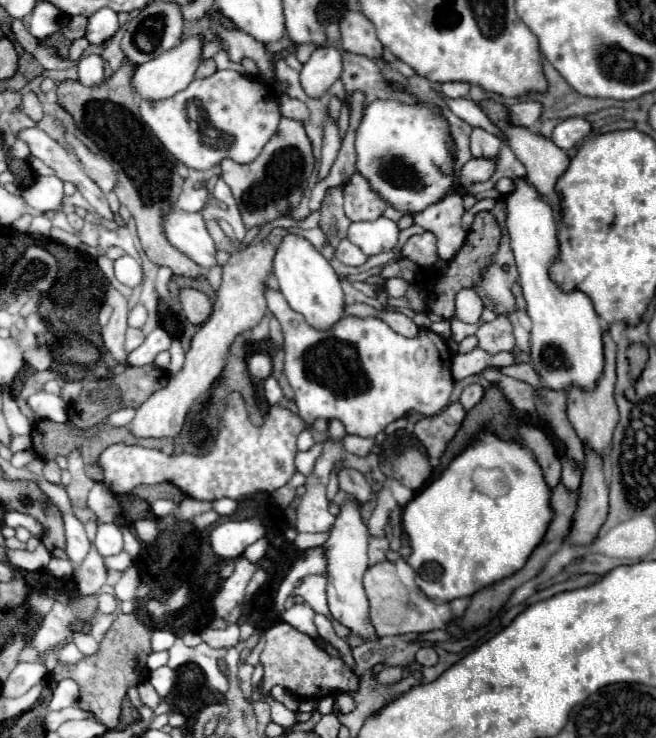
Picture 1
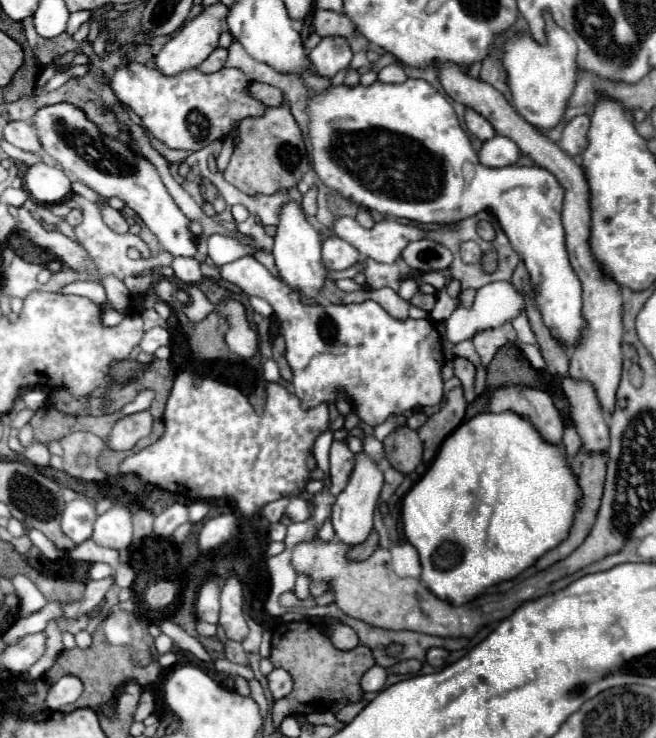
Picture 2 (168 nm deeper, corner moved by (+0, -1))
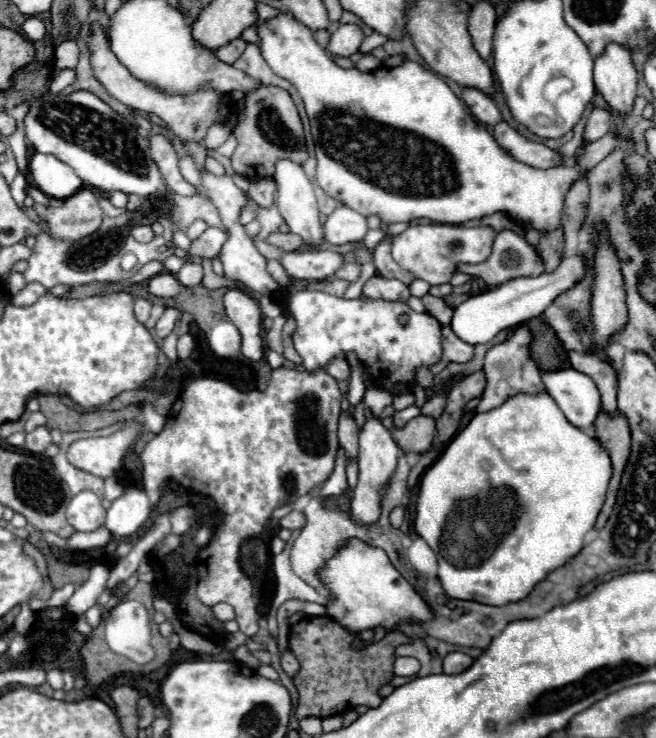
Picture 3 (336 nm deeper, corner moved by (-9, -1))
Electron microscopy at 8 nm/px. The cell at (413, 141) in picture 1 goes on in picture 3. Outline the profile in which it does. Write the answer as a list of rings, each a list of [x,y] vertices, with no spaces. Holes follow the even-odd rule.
[[[280,11],[276,17],[264,19],[264,21],[258,21],[258,23],[260,23],[260,43],[258,45],[260,45],[262,57],[266,59],[266,63],[270,65],[270,69],[276,75],[280,75],[282,79],[288,79],[298,89],[298,93],[300,93],[300,97],[304,101],[304,107],[306,107],[306,113],[308,113],[308,119],[310,119],[310,125],[312,125],[312,137],[314,137],[314,143],[316,143],[316,159],[318,159],[316,181],[318,181],[318,185],[330,197],[342,201],[344,205],[348,205],[354,211],[360,211],[364,217],[378,215],[382,219],[382,223],[394,223],[394,221],[406,221],[408,223],[412,219],[430,219],[434,223],[454,223],[454,225],[460,225],[460,223],[482,219],[486,215],[502,211],[502,213],[510,215],[514,221],[530,225],[530,227],[534,227],[540,233],[552,233],[552,231],[560,229],[562,223],[564,223],[564,199],[566,199],[566,193],[570,191],[570,187],[578,179],[582,179],[584,173],[588,173],[592,167],[596,167],[608,153],[612,153],[616,143],[618,143],[618,137],[614,133],[608,133],[606,137],[602,137],[602,139],[598,139],[594,143],[588,143],[584,147],[582,155],[578,159],[570,161],[572,165],[558,165],[558,167],[550,167],[550,169],[536,169],[536,167],[524,165],[524,163],[508,157],[508,153],[504,149],[500,149],[496,139],[482,125],[478,127],[478,123],[470,115],[468,107],[462,105],[462,101],[452,93],[452,89],[438,75],[434,75],[432,71],[424,69],[422,65],[418,65],[414,61],[404,61],[400,67],[394,67],[394,69],[380,67],[380,69],[370,71],[370,73],[360,73],[358,69],[348,69],[346,71],[346,69],[338,67],[330,59],[330,55],[316,43],[316,39],[312,37],[312,31],[308,27],[304,27],[300,21],[296,21],[294,15],[288,15],[288,11]]]

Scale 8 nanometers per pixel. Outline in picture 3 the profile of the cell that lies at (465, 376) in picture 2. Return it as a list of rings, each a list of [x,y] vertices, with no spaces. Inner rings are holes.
[[[442,327],[442,347],[444,347],[444,361],[454,363],[468,363],[474,357],[474,345],[464,343],[454,335],[450,327]]]

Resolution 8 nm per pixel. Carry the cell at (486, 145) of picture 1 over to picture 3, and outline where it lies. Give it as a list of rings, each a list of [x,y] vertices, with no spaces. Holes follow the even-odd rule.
[[[464,89],[462,101],[470,107],[474,119],[480,121],[482,125],[492,125],[492,127],[494,127],[496,123],[502,121],[502,115],[500,115],[498,107],[496,107],[494,101],[492,101],[488,95],[484,95],[482,91],[478,91],[478,89]]]

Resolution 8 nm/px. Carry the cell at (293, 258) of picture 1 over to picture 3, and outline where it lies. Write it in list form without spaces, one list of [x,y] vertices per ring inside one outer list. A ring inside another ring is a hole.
[[[278,161],[276,163],[274,181],[278,185],[276,207],[280,209],[280,215],[284,217],[286,225],[290,227],[290,233],[302,237],[304,245],[308,245],[308,249],[322,247],[322,243],[324,243],[324,229],[322,229],[320,219],[318,219],[316,195],[314,195],[314,187],[312,187],[310,179],[304,175],[302,167],[296,165],[296,163],[292,163],[292,161]]]

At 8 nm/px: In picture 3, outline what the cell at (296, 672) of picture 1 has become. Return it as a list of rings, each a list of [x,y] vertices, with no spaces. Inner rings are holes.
[[[304,617],[300,623],[290,627],[290,651],[300,663],[300,673],[294,679],[298,689],[296,717],[330,717],[350,707],[378,707],[382,703],[378,689],[392,679],[394,649],[398,645],[398,631],[390,631],[384,639],[364,647],[352,649],[352,641],[362,633],[352,633],[332,617]]]

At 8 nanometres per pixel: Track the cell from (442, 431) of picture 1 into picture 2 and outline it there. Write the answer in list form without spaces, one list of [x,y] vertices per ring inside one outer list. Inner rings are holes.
[[[455,387],[445,395],[445,401],[441,405],[441,409],[429,417],[429,421],[419,429],[419,437],[423,441],[425,453],[423,453],[423,461],[431,463],[439,445],[443,443],[443,439],[455,429],[459,427],[459,423],[465,417],[465,393],[463,387]]]

